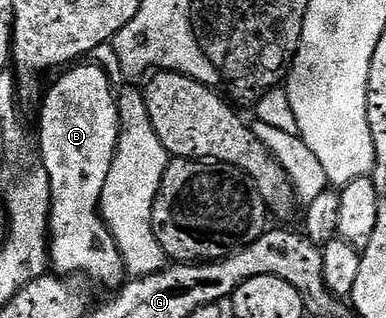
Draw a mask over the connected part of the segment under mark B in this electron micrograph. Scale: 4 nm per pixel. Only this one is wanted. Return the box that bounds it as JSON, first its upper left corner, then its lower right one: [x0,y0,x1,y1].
[39,62,127,290]

